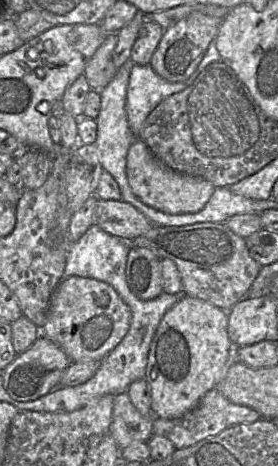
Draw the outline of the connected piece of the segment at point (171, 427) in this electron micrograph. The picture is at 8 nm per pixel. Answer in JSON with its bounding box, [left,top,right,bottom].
[153,388,262,449]

